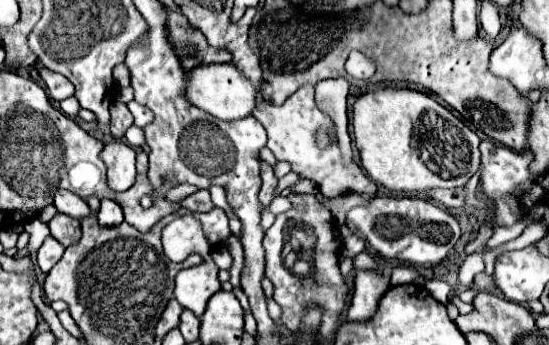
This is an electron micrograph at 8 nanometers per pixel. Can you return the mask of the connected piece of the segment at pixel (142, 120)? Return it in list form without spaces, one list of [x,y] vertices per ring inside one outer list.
[[[131,100],[127,106],[129,106],[129,110],[131,110],[131,114],[133,114],[133,118],[135,118],[135,124],[137,124],[137,126],[145,128],[145,126],[151,122],[153,112],[151,112],[147,106],[141,106],[141,104],[139,104],[139,102],[135,102],[135,100]]]

